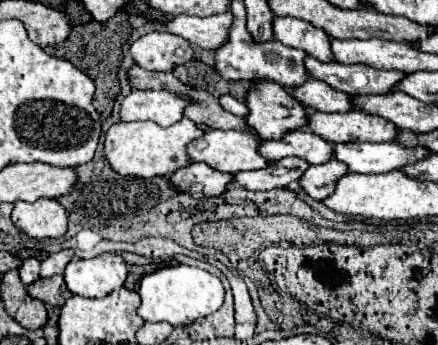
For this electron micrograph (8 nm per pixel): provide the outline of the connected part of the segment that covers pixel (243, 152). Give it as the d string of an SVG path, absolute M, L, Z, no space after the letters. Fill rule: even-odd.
M211 129L207 131L203 137L195 139L193 143L189 143L189 157L191 161L203 161L219 171L225 173L239 173L239 171L253 171L253 169L265 169L267 165L271 165L271 161L267 161L261 153L259 153L259 145L263 141L259 139L257 133L253 131L219 131L219 129Z

